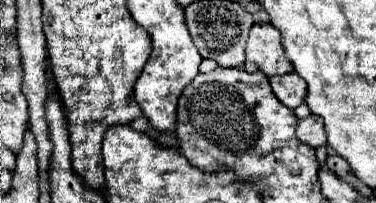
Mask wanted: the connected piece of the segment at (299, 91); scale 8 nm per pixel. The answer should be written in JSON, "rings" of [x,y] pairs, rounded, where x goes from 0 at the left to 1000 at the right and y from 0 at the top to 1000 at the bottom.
{"rings":[[[766,360],[766,369],[734,369],[718,389],[718,429],[729,468],[766,527],[787,537],[793,517],[809,507],[814,478],[814,419],[809,389],[793,360]]]}

